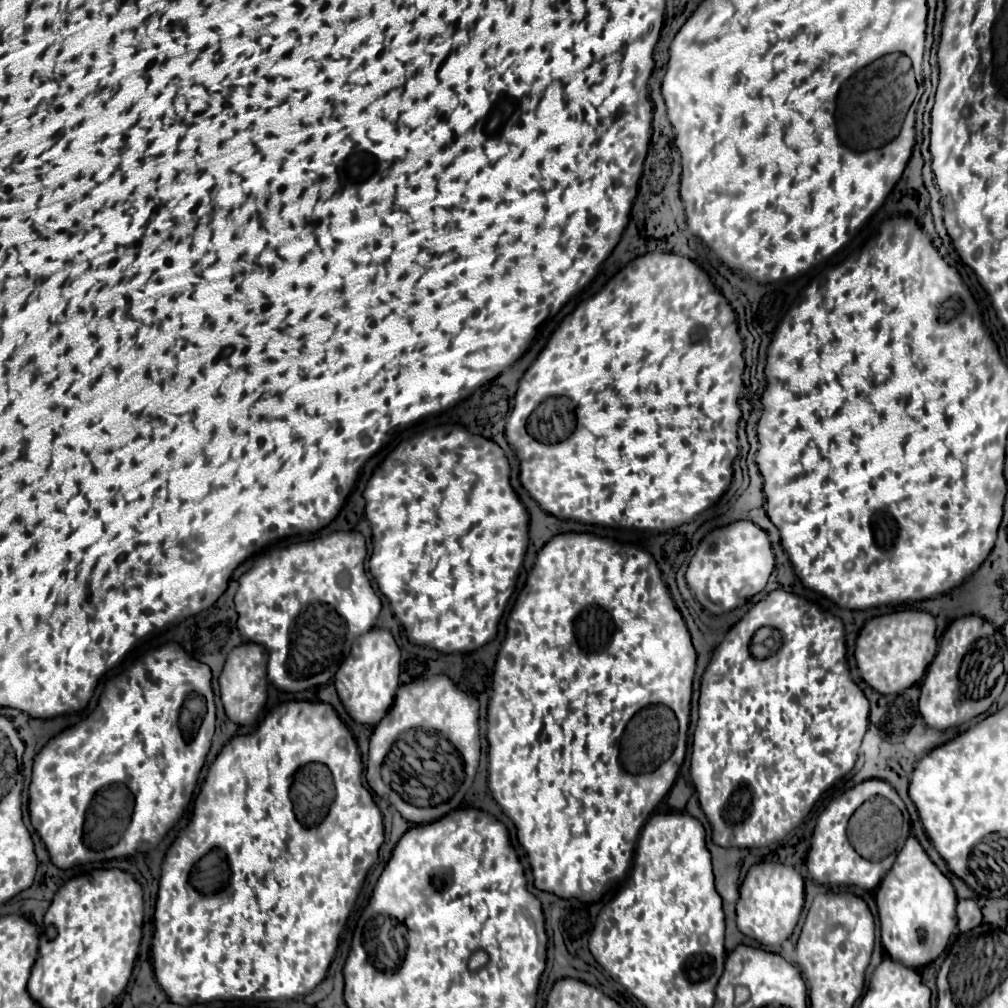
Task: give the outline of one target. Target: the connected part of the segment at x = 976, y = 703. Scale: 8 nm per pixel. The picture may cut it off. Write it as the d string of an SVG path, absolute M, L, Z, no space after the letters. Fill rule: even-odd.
M976 614L956 618L946 628L946 632L942 634L938 654L932 660L932 664L928 666L926 676L924 676L922 684L920 684L920 714L922 714L922 718L924 718L924 722L928 726L938 728L938 730L958 726L958 724L962 724L962 722L986 712L990 708L990 704L996 700L994 694L990 694L986 698L980 698L980 700L966 700L964 696L960 696L960 690L958 690L958 668L960 668L960 662L962 662L964 654L970 650L970 646L978 638L988 638L988 636L1000 638L1000 630L994 628L988 620L984 620L984 618L976 616Z

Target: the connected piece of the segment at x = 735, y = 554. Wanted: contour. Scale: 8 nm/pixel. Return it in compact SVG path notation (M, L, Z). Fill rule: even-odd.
M738 520L728 526L708 532L698 544L692 556L686 582L696 600L712 614L722 614L744 604L752 594L764 590L768 576L774 568L774 554L770 548L768 534L748 520Z

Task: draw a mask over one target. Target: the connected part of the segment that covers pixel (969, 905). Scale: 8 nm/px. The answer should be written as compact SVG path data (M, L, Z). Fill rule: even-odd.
M968 898L958 900L956 912L958 912L958 930L960 932L966 932L982 922L982 912L974 900L968 900Z

